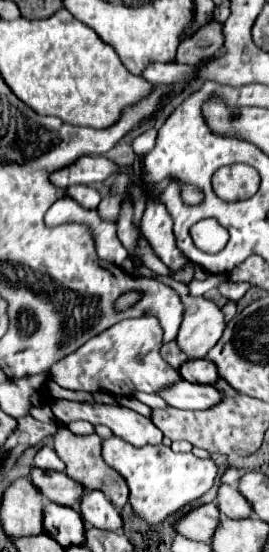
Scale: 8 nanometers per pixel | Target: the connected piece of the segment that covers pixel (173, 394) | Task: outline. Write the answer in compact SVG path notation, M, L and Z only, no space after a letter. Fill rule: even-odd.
M189 381L175 383L175 387L161 391L159 395L177 409L211 409L223 399L223 395L213 385L199 385Z

